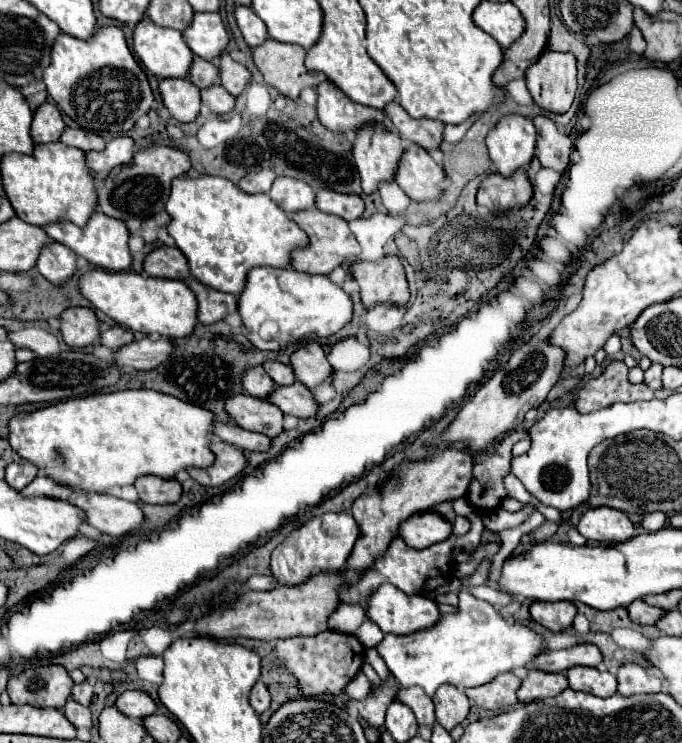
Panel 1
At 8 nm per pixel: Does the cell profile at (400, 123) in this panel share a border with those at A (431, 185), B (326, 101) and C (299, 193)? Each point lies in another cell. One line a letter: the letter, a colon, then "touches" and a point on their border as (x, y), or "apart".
A: touches (418, 144)
B: touches (385, 115)
C: apart

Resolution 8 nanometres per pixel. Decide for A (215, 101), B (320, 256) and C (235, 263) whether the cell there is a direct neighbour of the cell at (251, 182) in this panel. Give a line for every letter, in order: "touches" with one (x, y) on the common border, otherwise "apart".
A: apart
B: apart
C: touches (250, 193)

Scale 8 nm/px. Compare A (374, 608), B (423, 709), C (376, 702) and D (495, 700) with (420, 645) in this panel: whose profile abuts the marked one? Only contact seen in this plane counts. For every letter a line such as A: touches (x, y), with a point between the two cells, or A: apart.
A: touches (414, 631)
B: touches (418, 686)
C: touches (395, 680)
D: touches (491, 680)

